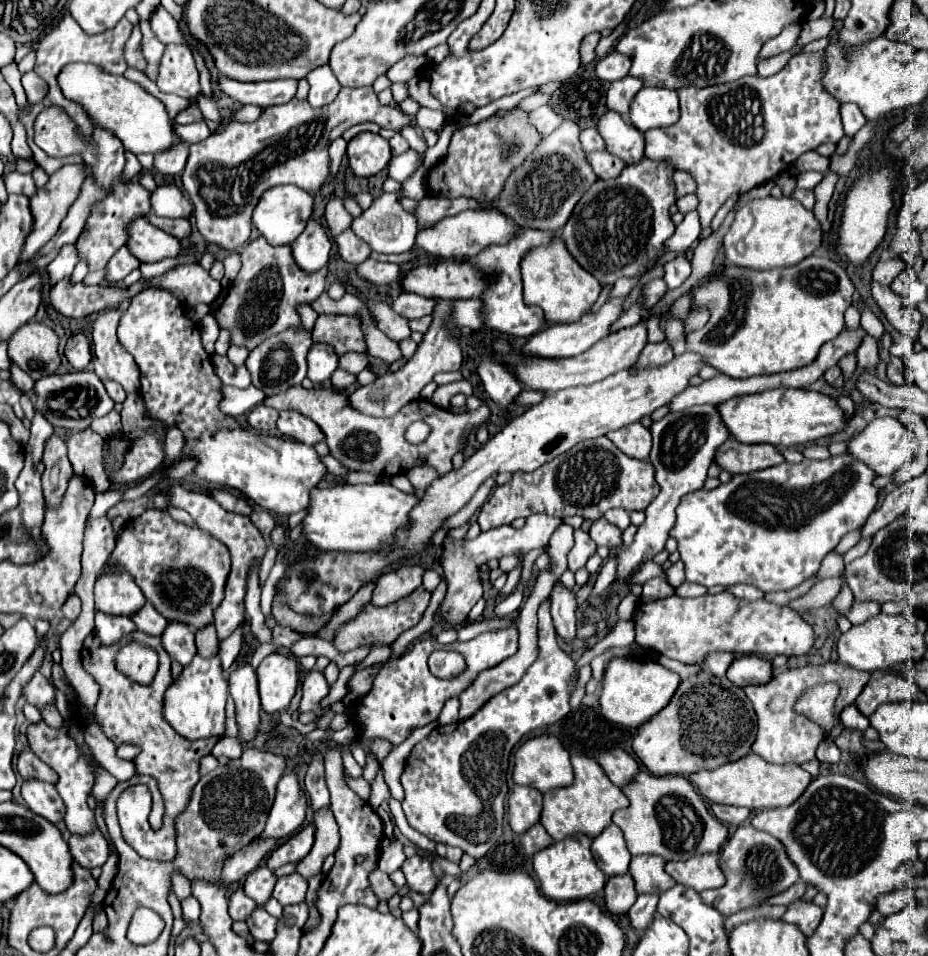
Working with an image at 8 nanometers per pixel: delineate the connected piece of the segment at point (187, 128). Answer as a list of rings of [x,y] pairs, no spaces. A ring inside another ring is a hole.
[[[173,122],[173,128],[175,128],[175,134],[177,134],[181,140],[189,142],[189,144],[201,142],[211,134],[207,122],[195,122],[195,124],[188,125],[181,125],[177,124],[177,122]]]

